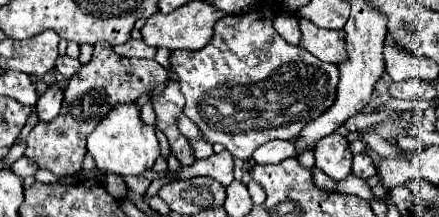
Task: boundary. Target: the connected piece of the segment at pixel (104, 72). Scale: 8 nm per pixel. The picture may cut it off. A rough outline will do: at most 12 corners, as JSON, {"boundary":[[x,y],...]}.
{"boundary":[[106,41],[70,77],[58,117],[26,137],[24,157],[78,175],[86,137],[114,105],[170,79],[154,59]]}

